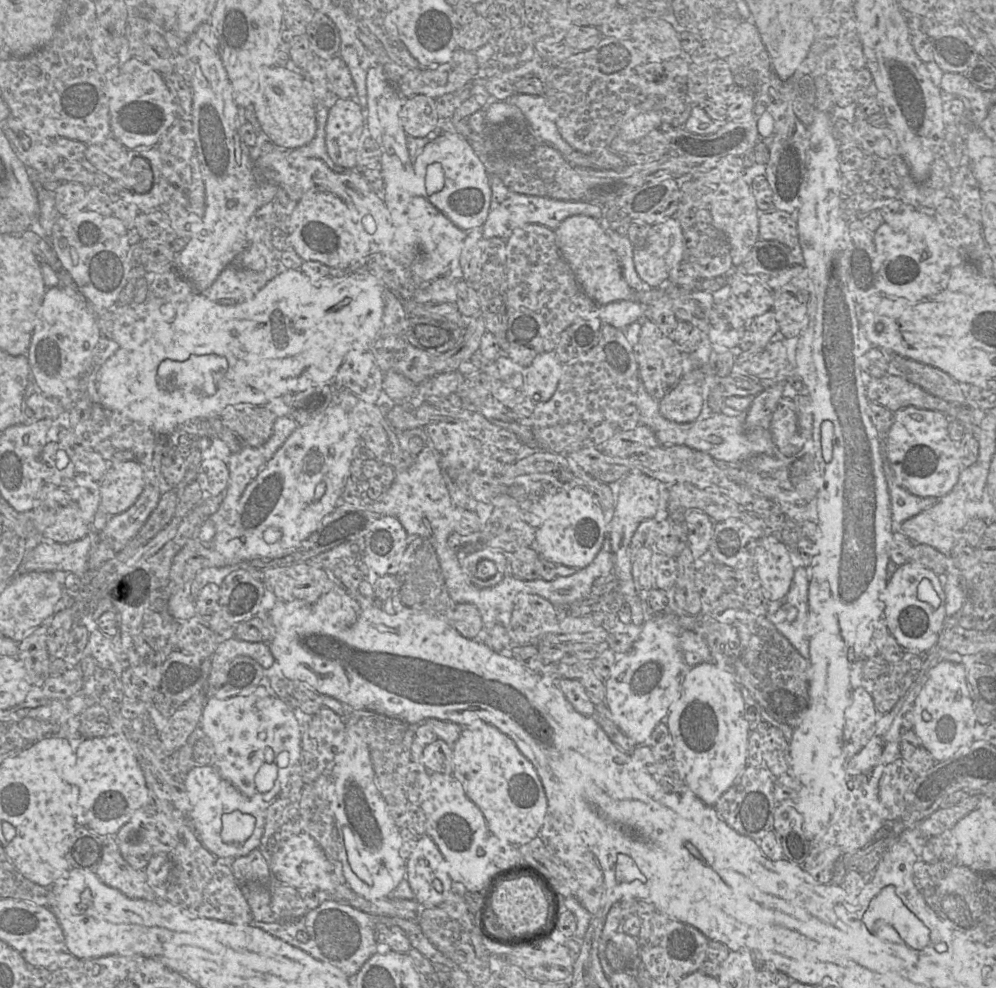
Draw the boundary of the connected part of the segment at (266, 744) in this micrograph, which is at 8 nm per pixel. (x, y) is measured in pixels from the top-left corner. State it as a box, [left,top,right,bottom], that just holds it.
[184,686,301,861]

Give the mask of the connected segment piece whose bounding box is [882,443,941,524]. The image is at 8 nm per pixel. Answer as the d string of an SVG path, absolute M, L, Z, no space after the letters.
M882 443L883 467L891 497L892 520L902 524L909 518L931 508L941 497L915 496L902 487L897 482L895 473L887 459L887 450L887 443Z

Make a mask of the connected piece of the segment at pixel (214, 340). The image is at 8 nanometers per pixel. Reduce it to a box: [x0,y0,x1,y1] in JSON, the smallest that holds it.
[97,268,415,470]

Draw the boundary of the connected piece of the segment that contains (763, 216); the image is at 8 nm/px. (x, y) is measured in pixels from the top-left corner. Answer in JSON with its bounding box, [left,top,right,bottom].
[759,209,804,266]

